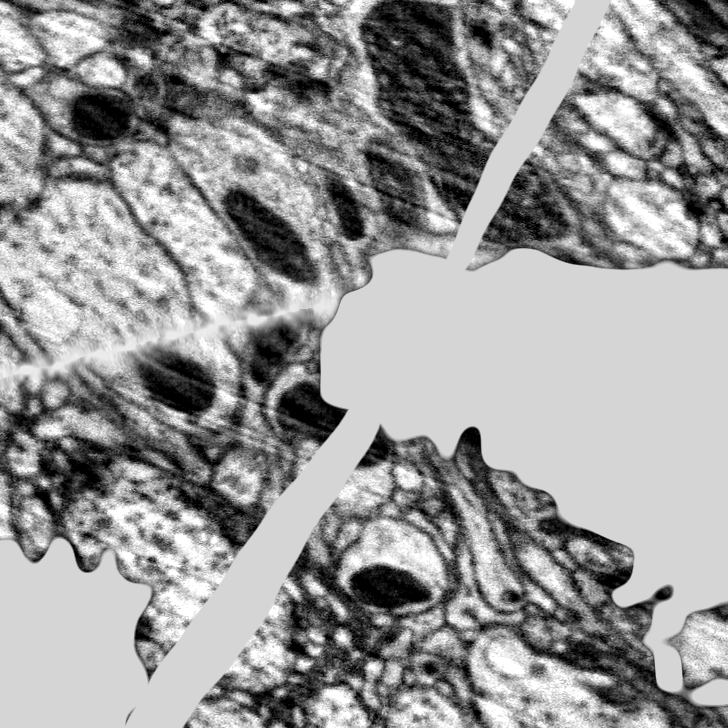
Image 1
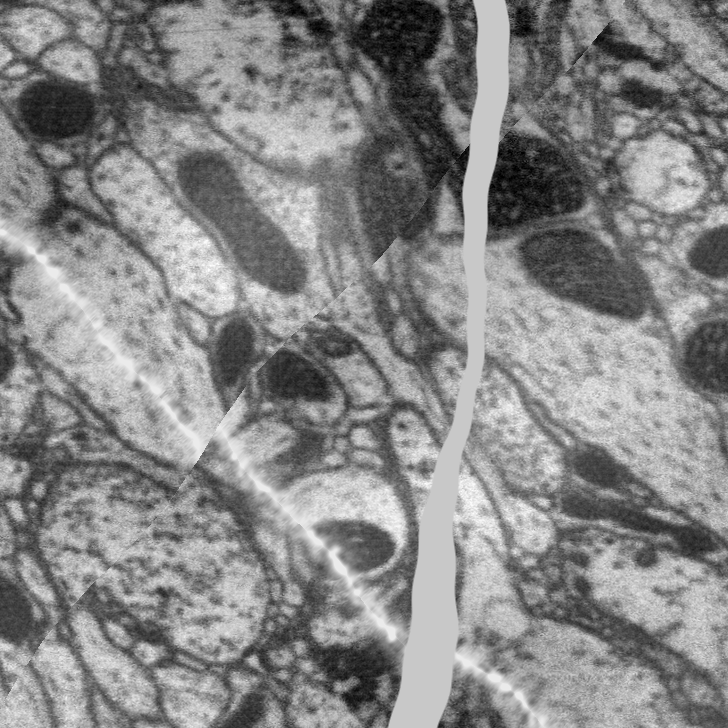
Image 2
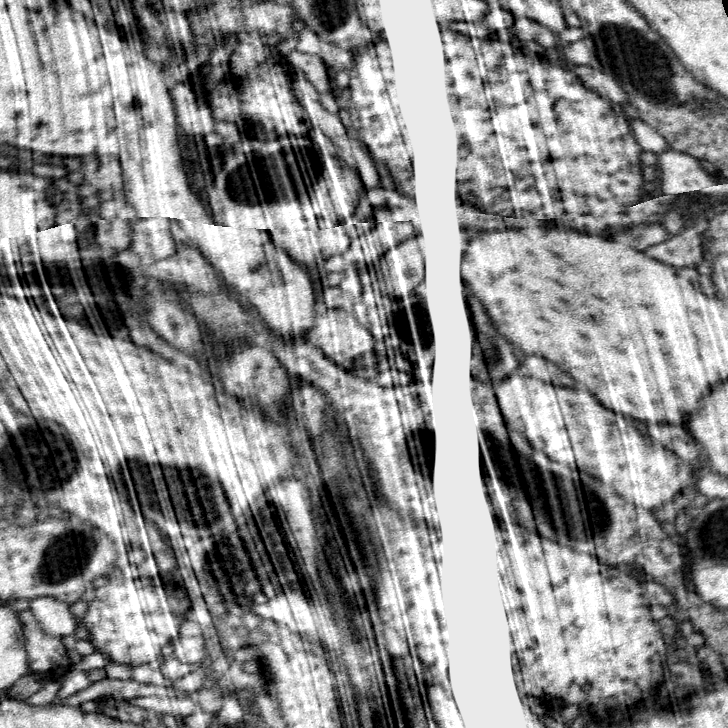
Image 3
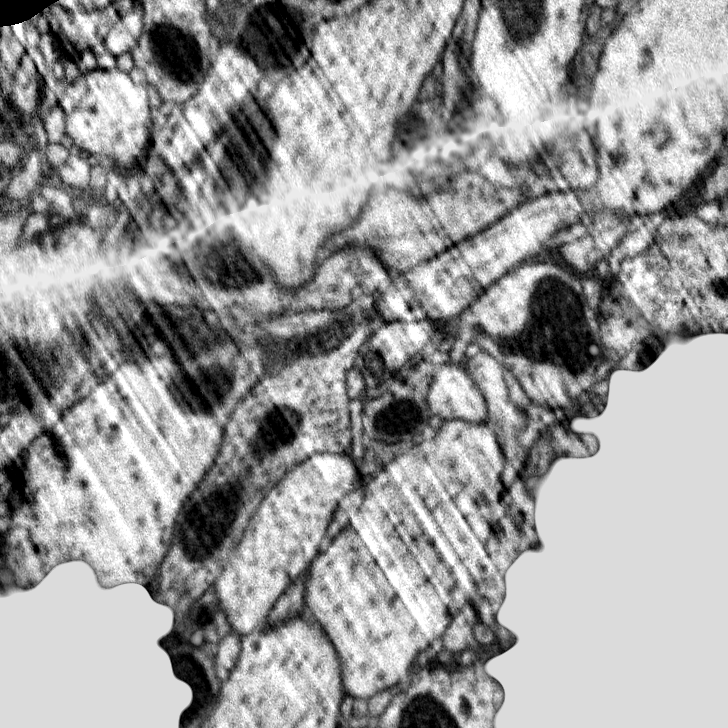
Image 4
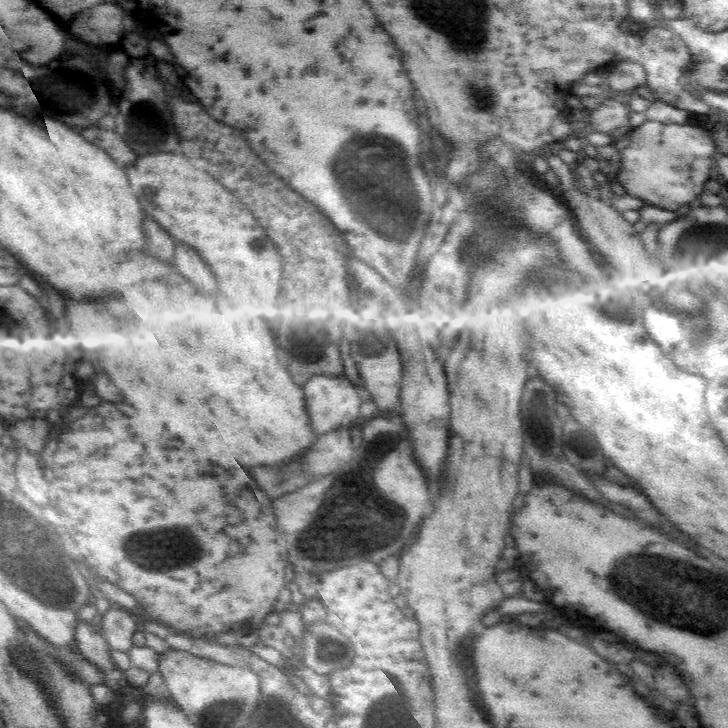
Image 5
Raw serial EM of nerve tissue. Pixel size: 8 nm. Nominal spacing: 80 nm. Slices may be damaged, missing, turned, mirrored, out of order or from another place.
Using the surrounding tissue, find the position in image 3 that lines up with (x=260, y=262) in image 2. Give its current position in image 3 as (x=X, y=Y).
(x=493, y=441)

